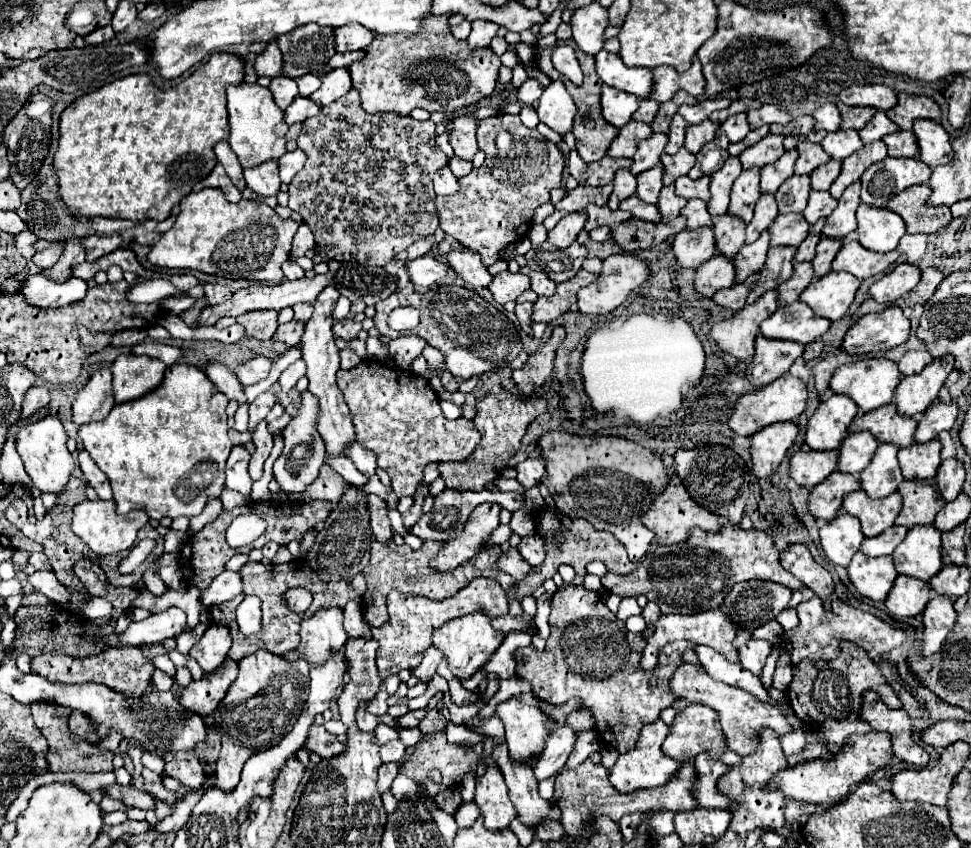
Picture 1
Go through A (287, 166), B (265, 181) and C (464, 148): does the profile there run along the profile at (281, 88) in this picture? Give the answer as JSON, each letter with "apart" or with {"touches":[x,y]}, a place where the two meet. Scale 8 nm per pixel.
{"A":"apart","B":"apart","C":"apart"}

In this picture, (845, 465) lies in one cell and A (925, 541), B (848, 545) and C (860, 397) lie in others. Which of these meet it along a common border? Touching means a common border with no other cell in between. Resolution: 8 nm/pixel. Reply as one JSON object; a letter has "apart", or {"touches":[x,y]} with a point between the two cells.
{"A":"apart","B":"apart","C":"apart"}

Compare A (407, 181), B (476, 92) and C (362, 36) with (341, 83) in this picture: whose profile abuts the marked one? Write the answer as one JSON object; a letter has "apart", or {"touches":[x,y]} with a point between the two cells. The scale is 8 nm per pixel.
{"A":{"touches":[336,99]},"B":{"touches":[351,77]},"C":"apart"}

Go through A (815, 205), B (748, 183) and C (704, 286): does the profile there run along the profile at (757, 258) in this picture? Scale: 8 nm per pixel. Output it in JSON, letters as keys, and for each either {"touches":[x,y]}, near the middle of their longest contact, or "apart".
{"A":"apart","B":"apart","C":{"touches":[735,270]}}

